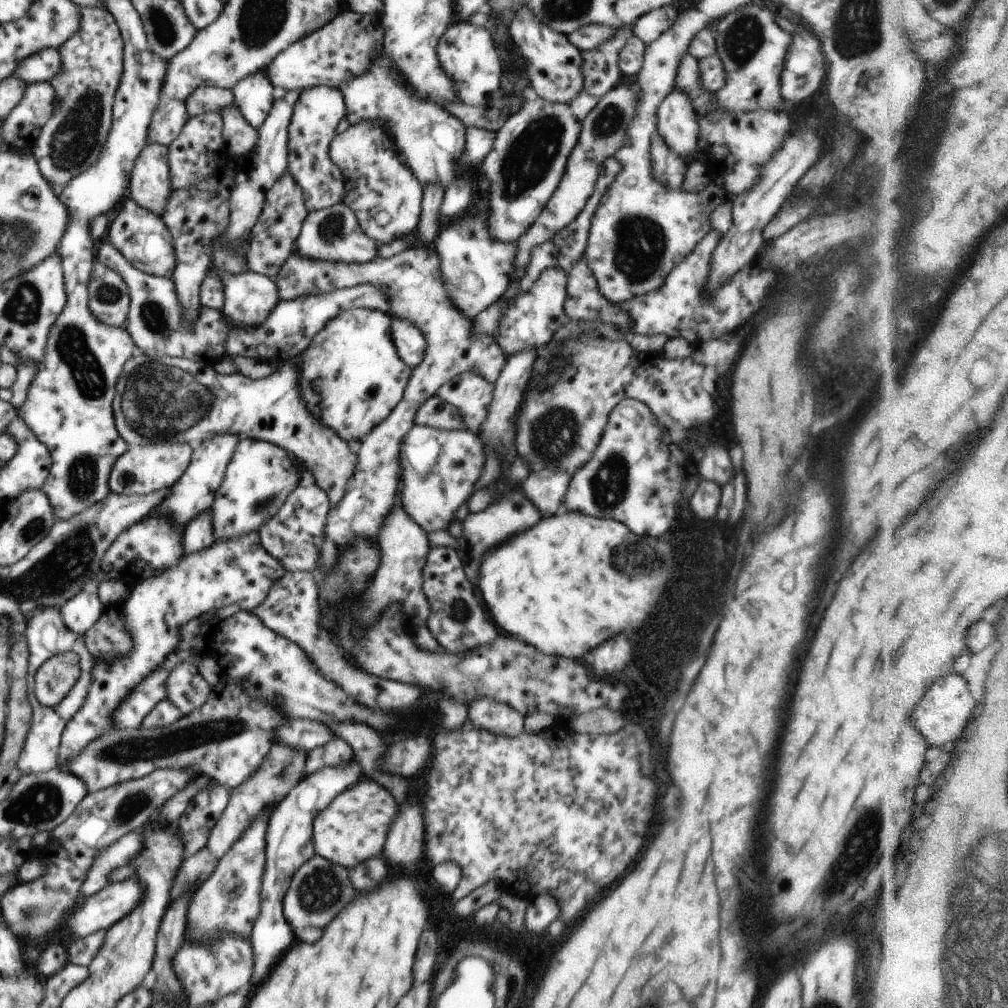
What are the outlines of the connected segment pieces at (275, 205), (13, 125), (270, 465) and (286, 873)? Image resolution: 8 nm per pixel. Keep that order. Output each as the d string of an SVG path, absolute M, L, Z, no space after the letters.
M286 171L274 186L267 190L262 214L258 217L256 226L252 228L252 238L249 238L246 254L248 270L275 279L286 259L294 252L296 239L308 213L302 189Z
M48 81L29 83L24 96L4 119L3 142L4 146L32 150L42 127L52 118L55 90Z
M240 440L212 503L214 540L220 542L226 538L240 538L244 534L259 534L262 524L278 514L288 495L300 484L300 476L300 466L296 464L294 454L270 442Z
M352 762L346 768L321 768L311 775L306 775L274 808L267 822L265 836L266 866L261 886L261 909L255 920L251 937L254 972L252 984L260 984L272 970L272 966L282 958L282 954L294 944L294 932L284 918L283 898L290 880L303 864L314 856L312 826L314 819L323 811L334 796L352 786L360 778L358 762Z

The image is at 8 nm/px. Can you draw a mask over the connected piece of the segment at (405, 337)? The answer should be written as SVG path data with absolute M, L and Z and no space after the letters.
M391 317L391 331L399 357L413 370L422 362L427 349L424 335L407 318L400 317Z

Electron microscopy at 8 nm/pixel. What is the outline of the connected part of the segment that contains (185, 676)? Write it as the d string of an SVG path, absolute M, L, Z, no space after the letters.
M192 663L175 666L167 676L167 698L182 714L189 715L198 710L212 692L212 686L202 678Z

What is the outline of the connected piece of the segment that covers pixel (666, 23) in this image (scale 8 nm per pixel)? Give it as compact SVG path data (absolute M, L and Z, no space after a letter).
M677 5L658 7L638 18L631 26L631 32L649 45L658 40L662 33L666 32L676 22L678 15Z

